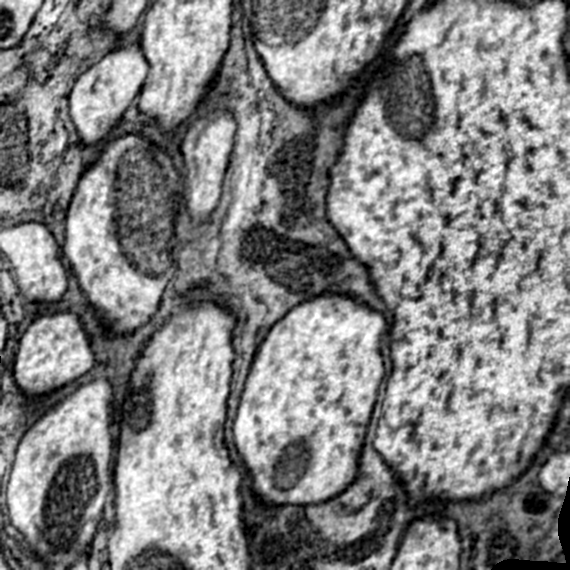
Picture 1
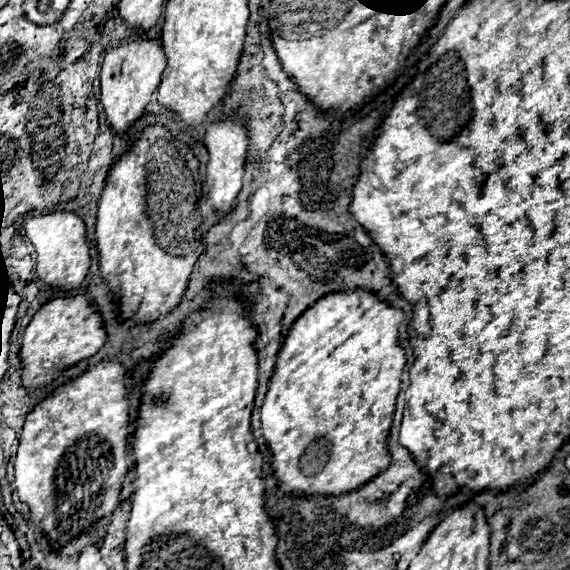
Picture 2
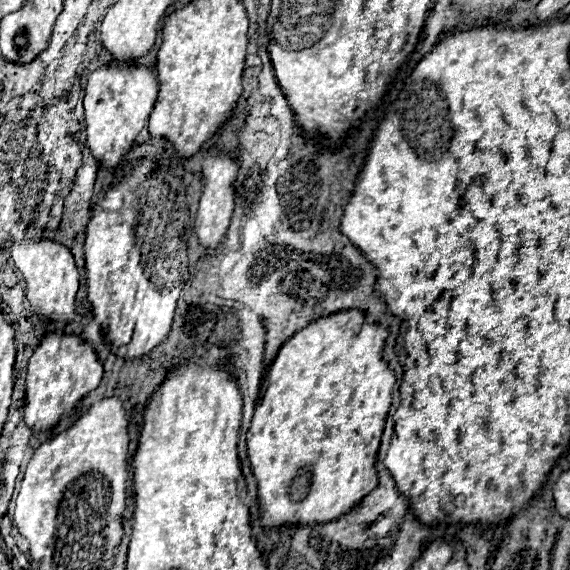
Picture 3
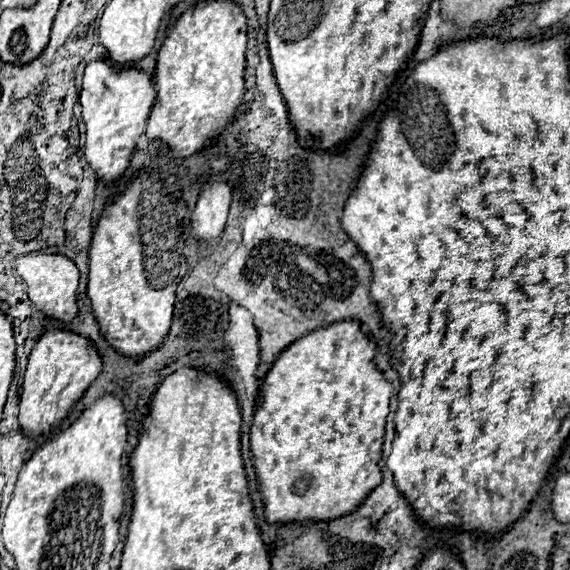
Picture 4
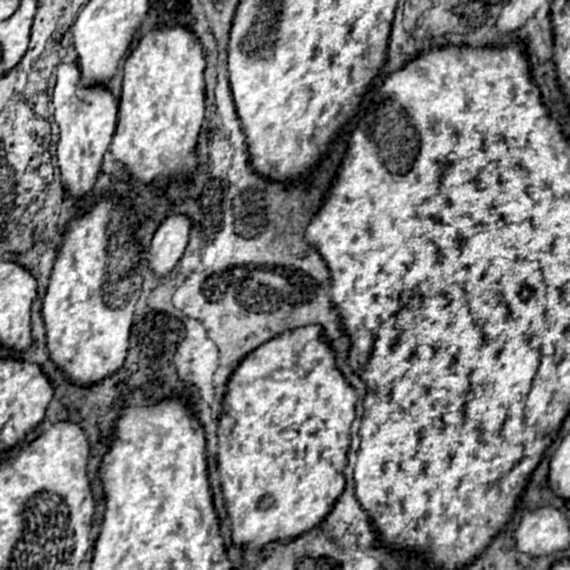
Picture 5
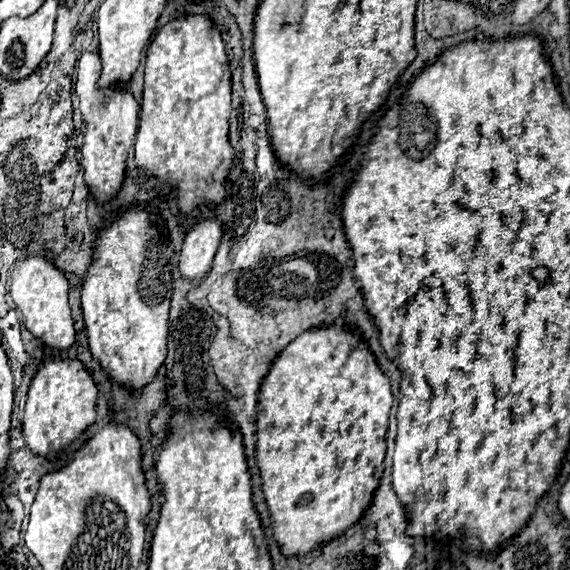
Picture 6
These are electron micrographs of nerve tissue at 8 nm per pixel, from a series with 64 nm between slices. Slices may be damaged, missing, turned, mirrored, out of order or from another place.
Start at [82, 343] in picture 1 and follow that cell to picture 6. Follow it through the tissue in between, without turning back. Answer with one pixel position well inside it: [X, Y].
[62, 401]

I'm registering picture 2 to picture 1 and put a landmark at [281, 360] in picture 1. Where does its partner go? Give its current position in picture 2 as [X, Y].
[307, 349]

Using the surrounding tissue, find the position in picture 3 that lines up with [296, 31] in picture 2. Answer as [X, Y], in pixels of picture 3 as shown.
[289, 44]

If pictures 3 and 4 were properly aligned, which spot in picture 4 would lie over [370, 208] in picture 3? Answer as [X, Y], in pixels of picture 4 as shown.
[369, 207]

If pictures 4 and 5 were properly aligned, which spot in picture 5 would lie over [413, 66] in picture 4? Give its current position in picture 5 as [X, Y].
[380, 73]

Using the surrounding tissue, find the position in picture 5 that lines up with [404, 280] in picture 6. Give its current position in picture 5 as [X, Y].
[381, 301]

